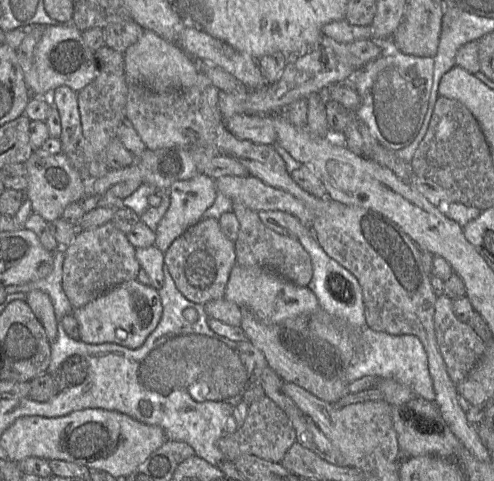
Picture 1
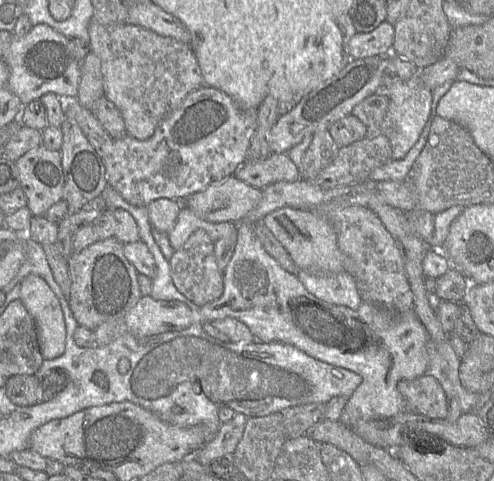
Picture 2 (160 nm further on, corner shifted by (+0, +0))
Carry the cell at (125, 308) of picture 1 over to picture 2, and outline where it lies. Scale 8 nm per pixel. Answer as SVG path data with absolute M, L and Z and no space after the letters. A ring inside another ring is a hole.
M248 221L237 223L236 248L224 270L223 293L216 301L197 306L196 310L192 310L179 301L160 301L154 300L151 295L142 296L122 318L103 322L92 332L98 347L104 347L124 333L143 338L169 331L180 331L195 322L211 322L226 317L233 317L243 322L250 329L255 341L290 344L315 359L361 375L363 380L348 399L339 419L348 427L358 421L390 419L398 413L406 412L406 403L397 390L397 383L425 375L428 367L429 337L414 309L399 313L379 304L362 301L358 309L352 310L316 298L307 291L297 275L287 272L266 252L256 236L255 224Z

